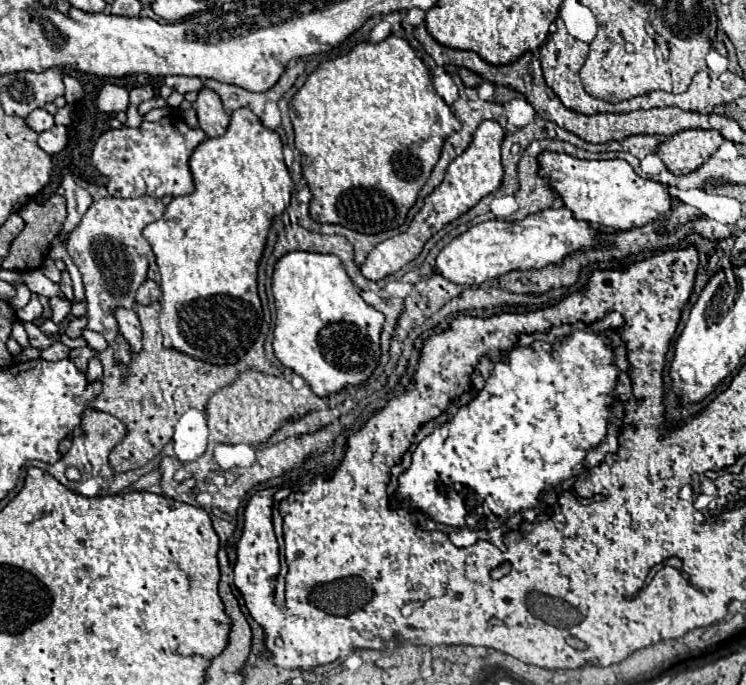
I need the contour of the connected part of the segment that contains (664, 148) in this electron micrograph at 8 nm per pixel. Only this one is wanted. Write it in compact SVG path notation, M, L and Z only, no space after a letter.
M683 130L663 142L657 156L675 176L697 170L723 144L723 136L715 130Z

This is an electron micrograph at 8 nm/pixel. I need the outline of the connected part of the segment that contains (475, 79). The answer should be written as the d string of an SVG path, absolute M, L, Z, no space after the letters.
M459 68L459 76L461 76L461 80L463 80L465 86L473 86L475 88L475 86L479 86L483 82L483 78L479 74L469 72L467 68Z

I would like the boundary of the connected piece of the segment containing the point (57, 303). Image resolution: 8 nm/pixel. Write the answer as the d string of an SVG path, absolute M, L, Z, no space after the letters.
M51 298L51 308L53 308L53 322L63 320L69 314L69 300L67 298Z

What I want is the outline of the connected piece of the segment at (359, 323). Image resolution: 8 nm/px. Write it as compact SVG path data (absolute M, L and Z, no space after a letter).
M317 252L285 254L275 266L273 296L275 296L275 308L277 308L275 340L273 340L275 358L285 368L291 368L295 374L299 374L319 398L329 398L331 394L347 386L359 386L373 374L381 358L379 334L381 334L385 316L377 312L373 306L363 302L363 298L359 296L359 290L349 280L337 256L317 254Z

